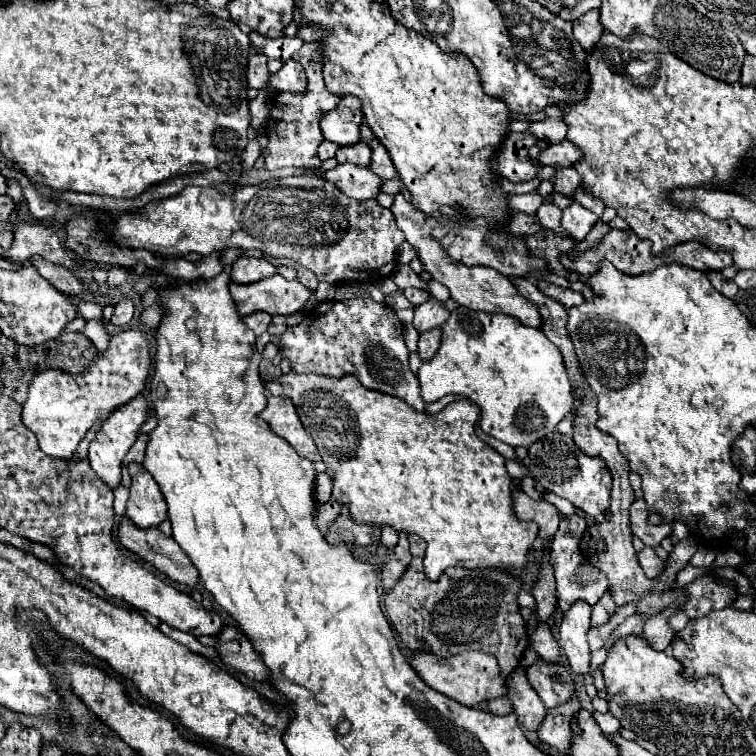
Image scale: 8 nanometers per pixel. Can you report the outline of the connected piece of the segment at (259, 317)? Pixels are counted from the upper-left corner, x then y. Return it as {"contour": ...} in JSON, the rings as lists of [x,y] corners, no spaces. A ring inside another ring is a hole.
{"contour":[[[257,312],[253,316],[243,318],[243,322],[245,322],[245,326],[249,326],[255,332],[255,336],[261,336],[263,332],[267,332],[267,328],[271,324],[271,316],[265,312]]]}

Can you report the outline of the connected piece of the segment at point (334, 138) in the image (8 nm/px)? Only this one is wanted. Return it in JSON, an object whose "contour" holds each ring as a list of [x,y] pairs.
{"contour":[[[347,95],[341,98],[339,106],[321,118],[321,130],[325,140],[335,144],[353,144],[359,140],[359,124],[363,122],[357,100]]]}

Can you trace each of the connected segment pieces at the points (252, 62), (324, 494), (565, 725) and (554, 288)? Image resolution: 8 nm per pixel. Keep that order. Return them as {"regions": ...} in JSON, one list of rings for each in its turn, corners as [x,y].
{"regions":[[[[253,54],[253,56],[249,58],[249,70],[247,70],[249,88],[263,88],[267,78],[269,78],[267,56],[263,56],[263,54]]],[[[317,474],[317,482],[315,482],[315,492],[313,492],[313,496],[315,496],[315,500],[319,502],[321,500],[321,504],[323,502],[327,502],[329,498],[331,498],[331,480],[329,480],[329,476],[327,474]]],[[[563,704],[547,710],[547,716],[543,718],[541,726],[537,728],[537,736],[541,742],[549,744],[551,748],[567,754],[569,744],[571,744],[571,726],[569,726],[571,716],[565,718],[561,710],[563,710]]],[[[543,280],[537,282],[537,288],[539,288],[545,296],[561,302],[561,304],[567,306],[567,308],[577,306],[577,304],[581,304],[581,302],[585,300],[581,292],[575,292],[575,290],[571,290],[571,288],[563,288],[563,286],[557,286],[557,284],[549,284],[549,282],[543,282]]]]}

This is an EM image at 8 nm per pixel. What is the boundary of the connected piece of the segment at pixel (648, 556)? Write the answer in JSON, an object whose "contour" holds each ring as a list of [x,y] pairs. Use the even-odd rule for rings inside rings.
{"contour":[[[645,548],[637,556],[639,556],[639,564],[641,564],[641,568],[649,580],[657,580],[661,576],[661,572],[665,570],[663,560],[659,560],[659,556],[651,548]]]}

